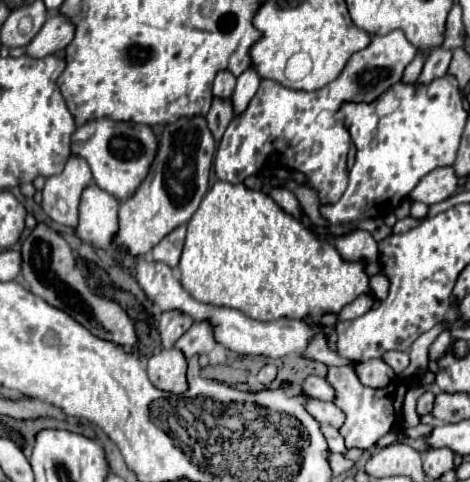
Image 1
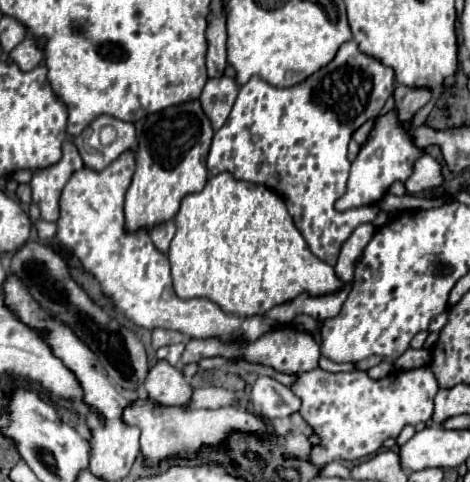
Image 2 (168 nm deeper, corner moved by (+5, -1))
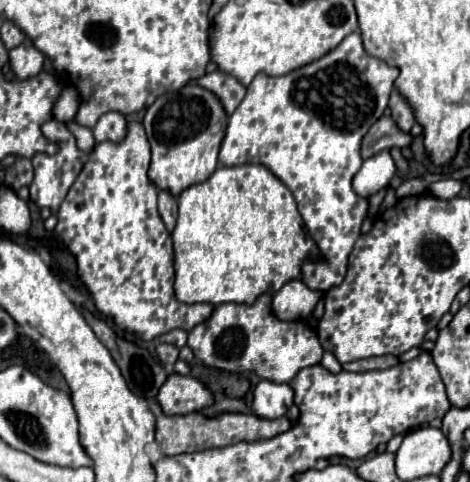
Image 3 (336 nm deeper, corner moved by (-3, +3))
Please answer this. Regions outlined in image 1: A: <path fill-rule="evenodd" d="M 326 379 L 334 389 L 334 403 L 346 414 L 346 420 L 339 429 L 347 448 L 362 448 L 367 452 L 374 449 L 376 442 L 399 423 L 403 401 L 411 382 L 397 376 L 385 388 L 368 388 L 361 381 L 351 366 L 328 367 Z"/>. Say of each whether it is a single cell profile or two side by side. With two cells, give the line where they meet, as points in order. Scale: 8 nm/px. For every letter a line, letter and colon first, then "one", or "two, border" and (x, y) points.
A: one

